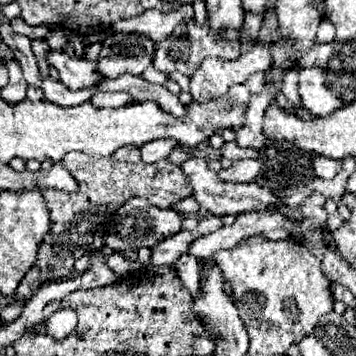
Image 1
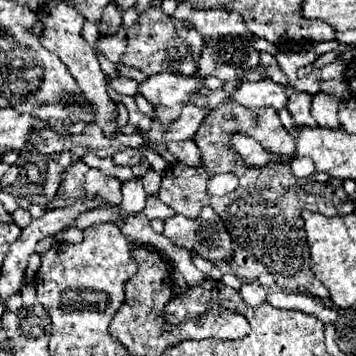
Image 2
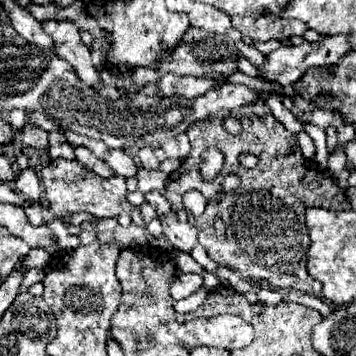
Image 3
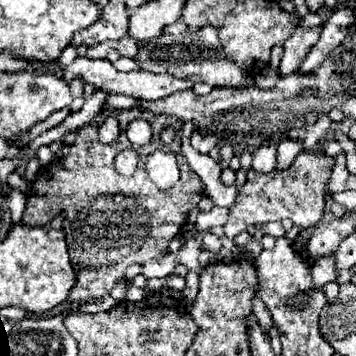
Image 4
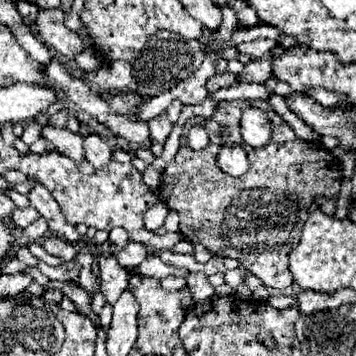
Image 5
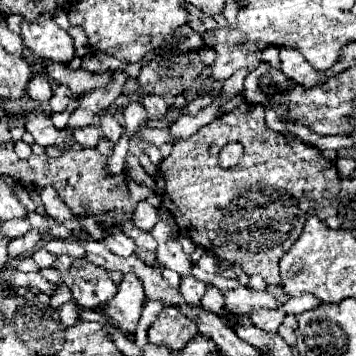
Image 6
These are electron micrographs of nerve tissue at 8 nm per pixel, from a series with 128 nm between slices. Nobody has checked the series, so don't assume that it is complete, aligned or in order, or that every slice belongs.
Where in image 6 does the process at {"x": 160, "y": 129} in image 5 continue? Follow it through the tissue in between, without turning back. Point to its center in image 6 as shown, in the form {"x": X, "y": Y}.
{"x": 156, "y": 107}

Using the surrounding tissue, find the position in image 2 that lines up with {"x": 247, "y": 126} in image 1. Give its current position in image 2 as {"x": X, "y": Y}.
{"x": 118, "y": 131}

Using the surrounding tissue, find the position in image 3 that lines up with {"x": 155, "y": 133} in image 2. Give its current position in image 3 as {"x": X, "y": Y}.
{"x": 156, "y": 138}

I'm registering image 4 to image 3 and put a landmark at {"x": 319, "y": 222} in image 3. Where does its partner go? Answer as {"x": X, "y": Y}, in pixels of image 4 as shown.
{"x": 53, "y": 233}

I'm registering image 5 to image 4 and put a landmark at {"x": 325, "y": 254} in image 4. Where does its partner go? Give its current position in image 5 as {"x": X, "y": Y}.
{"x": 53, "y": 260}

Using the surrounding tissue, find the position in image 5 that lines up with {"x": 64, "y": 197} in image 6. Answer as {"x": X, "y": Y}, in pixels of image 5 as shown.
{"x": 67, "y": 199}

